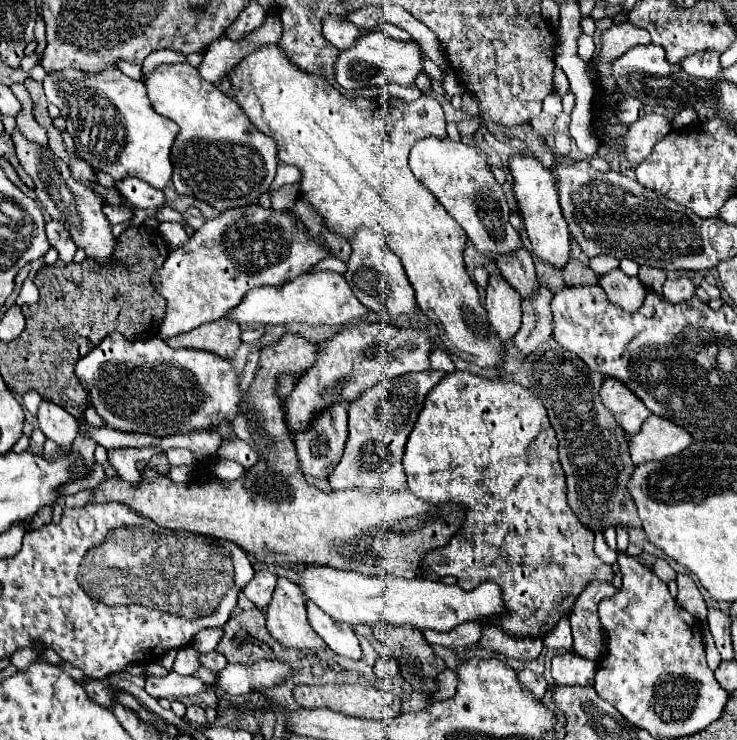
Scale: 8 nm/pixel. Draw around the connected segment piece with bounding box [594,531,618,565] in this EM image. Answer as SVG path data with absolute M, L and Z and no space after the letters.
M598 531L598 535L596 535L596 541L594 541L594 551L596 551L596 555L598 555L604 563L608 563L608 565L616 563L618 553L616 553L616 551L612 551L612 549L606 545L602 531Z

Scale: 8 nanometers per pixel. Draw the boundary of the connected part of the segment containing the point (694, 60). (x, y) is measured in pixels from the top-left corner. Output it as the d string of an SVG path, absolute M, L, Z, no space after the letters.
M694 53L682 61L682 69L692 77L714 79L720 73L718 53Z

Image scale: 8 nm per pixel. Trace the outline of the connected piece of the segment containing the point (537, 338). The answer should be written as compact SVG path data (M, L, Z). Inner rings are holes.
M542 285L538 297L522 303L522 327L514 337L514 345L522 357L526 357L538 343L548 341L552 337L554 329L554 321L550 317L552 297L554 293Z

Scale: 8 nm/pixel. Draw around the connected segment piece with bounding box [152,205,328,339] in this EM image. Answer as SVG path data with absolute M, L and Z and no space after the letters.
M254 205L246 209L230 209L226 213L220 213L216 219L206 221L200 231L194 231L194 235L184 247L170 251L162 269L156 271L152 277L156 291L166 299L166 315L160 323L160 337L174 337L178 333L192 331L208 321L216 321L224 317L234 305L238 305L238 301L242 301L242 297L250 289L262 285L282 285L286 281L292 281L324 257L328 257L328 249L318 245L292 213L274 213L274 209Z

